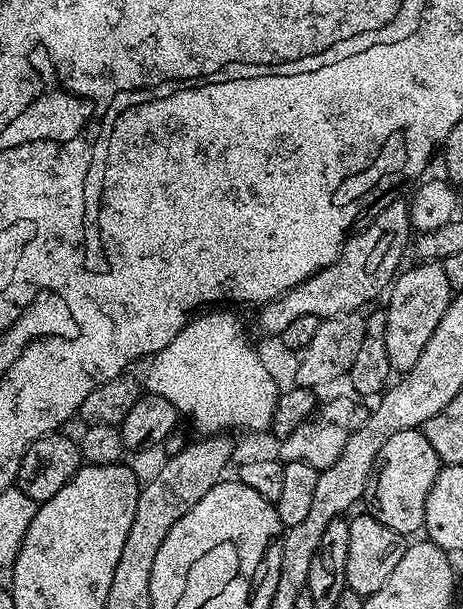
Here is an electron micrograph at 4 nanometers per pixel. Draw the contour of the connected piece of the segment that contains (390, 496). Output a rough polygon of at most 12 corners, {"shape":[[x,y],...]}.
{"shape":[[419,428],[381,446],[366,511],[419,532],[441,461]]}

